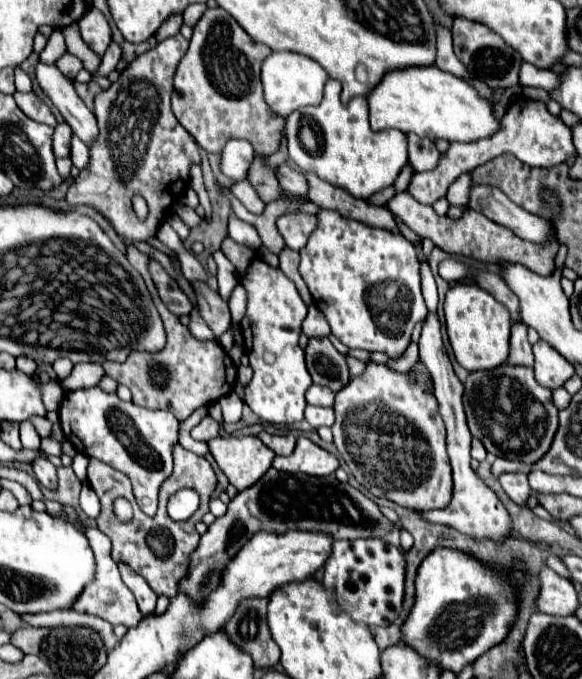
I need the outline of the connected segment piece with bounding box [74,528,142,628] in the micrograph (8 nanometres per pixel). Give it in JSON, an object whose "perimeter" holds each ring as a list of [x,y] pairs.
{"perimeter":[[[86,528],[84,530],[88,542],[90,542],[90,548],[96,556],[96,566],[98,566],[98,572],[96,572],[96,580],[94,584],[90,584],[90,588],[84,588],[82,596],[78,596],[78,604],[74,604],[74,610],[78,612],[86,612],[86,614],[94,614],[94,616],[100,616],[104,618],[106,622],[110,622],[112,626],[116,624],[124,624],[126,628],[138,624],[138,618],[142,618],[142,612],[138,610],[136,606],[136,600],[134,600],[134,594],[130,592],[130,588],[126,588],[126,584],[122,582],[120,578],[120,572],[118,572],[118,566],[116,562],[112,560],[112,544],[110,540],[98,532],[98,528]]]}

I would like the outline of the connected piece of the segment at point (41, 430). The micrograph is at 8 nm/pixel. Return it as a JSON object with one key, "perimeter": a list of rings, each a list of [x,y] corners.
{"perimeter":[[[32,416],[30,422],[34,424],[34,428],[36,428],[36,432],[38,432],[40,436],[48,436],[50,430],[52,430],[52,424],[48,424],[46,416]]]}

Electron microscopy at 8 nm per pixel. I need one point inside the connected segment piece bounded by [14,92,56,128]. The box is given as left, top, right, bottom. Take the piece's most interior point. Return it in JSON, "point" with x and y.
{"point":[33,106]}

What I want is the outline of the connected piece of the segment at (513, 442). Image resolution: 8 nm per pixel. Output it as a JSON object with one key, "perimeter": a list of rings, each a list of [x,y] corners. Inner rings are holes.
{"perimeter":[[[502,364],[492,370],[472,372],[464,384],[464,410],[472,436],[480,438],[484,448],[494,456],[506,456],[522,462],[540,460],[548,452],[558,430],[558,410],[554,408],[550,396],[552,390],[538,384],[534,378],[534,368],[528,366]],[[508,398],[514,398],[516,404],[510,414]],[[508,452],[512,452],[512,456],[508,456]]]}

